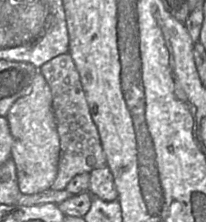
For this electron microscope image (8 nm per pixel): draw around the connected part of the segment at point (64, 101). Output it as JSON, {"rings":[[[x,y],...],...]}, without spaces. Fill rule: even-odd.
{"rings":[[[69,52],[57,55],[40,67],[52,95],[52,109],[60,140],[58,172],[50,188],[63,190],[72,178],[81,173],[91,173],[106,165],[106,156],[100,141],[83,90],[80,75]]]}

